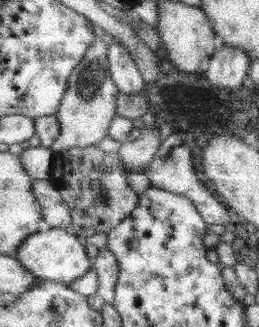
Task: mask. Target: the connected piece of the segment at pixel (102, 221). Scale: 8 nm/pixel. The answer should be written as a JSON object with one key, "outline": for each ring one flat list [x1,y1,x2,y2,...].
{"outline":[[97,145,73,147,54,153,51,180,72,209,71,231,77,237,85,239,99,233,108,235,135,211,139,205,139,195,129,186,129,172,118,151,105,152]]}

